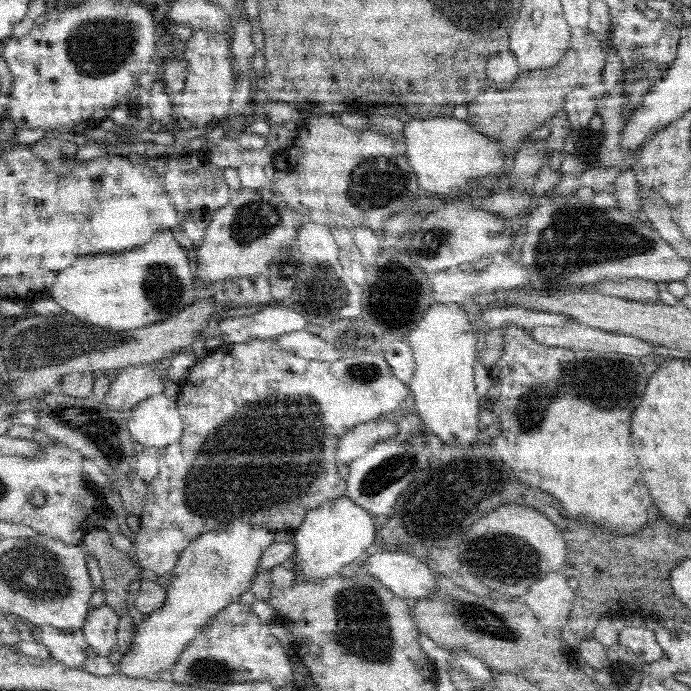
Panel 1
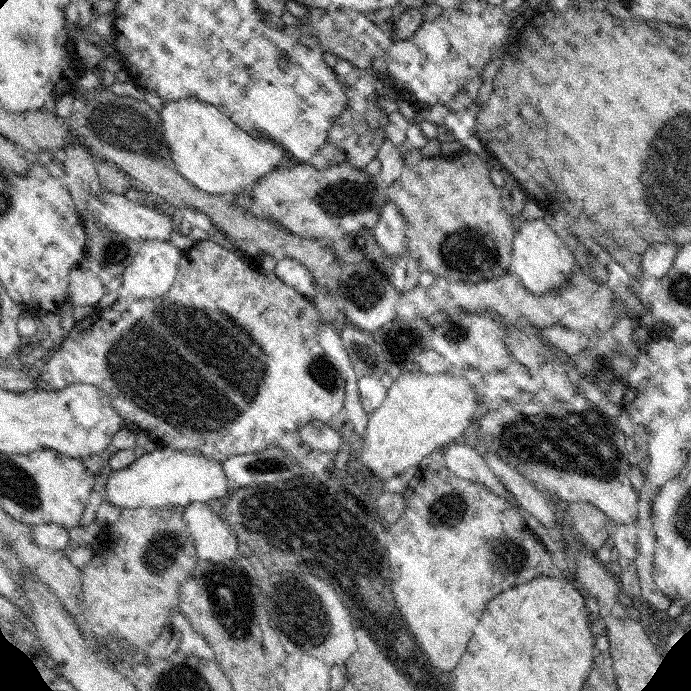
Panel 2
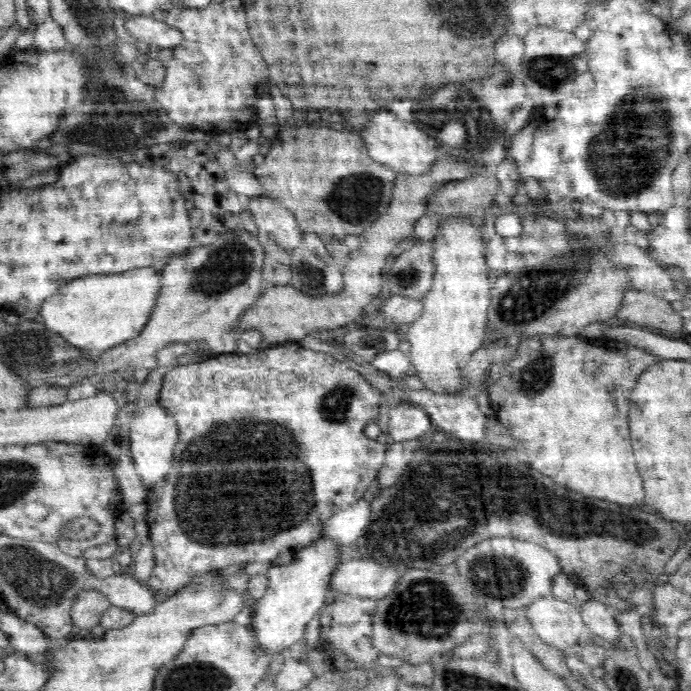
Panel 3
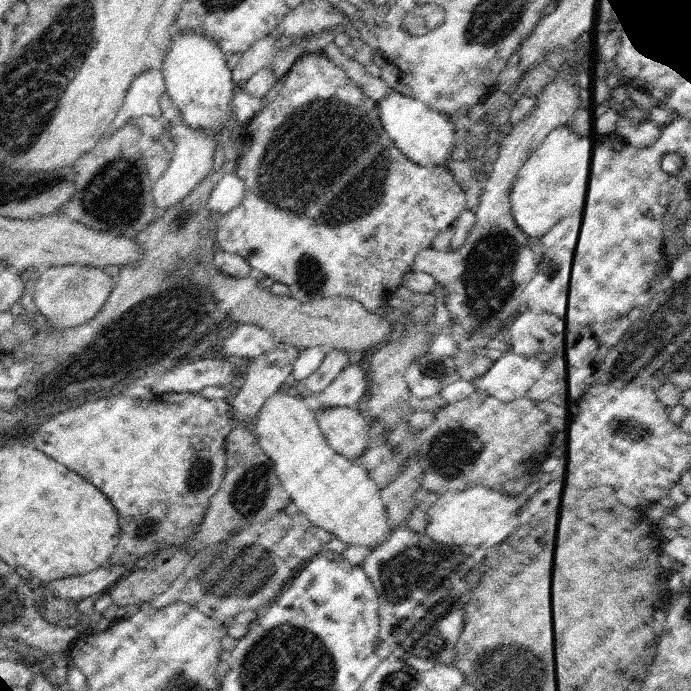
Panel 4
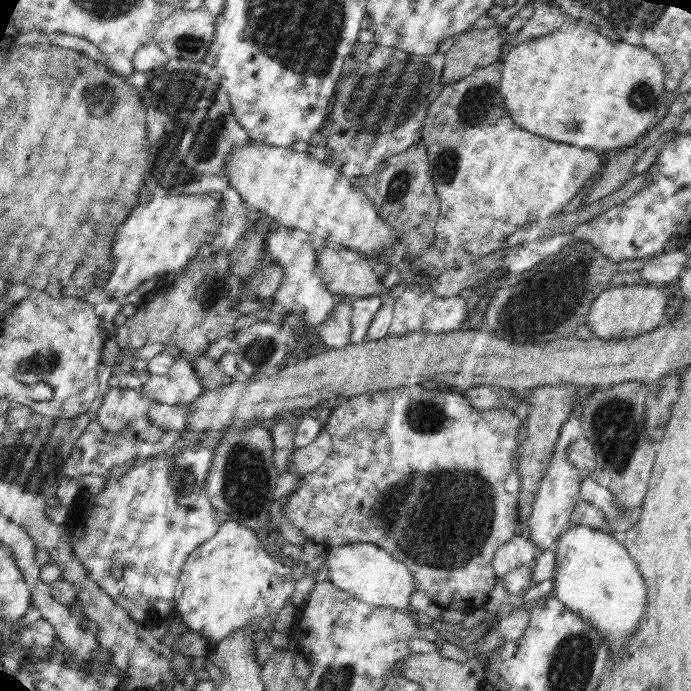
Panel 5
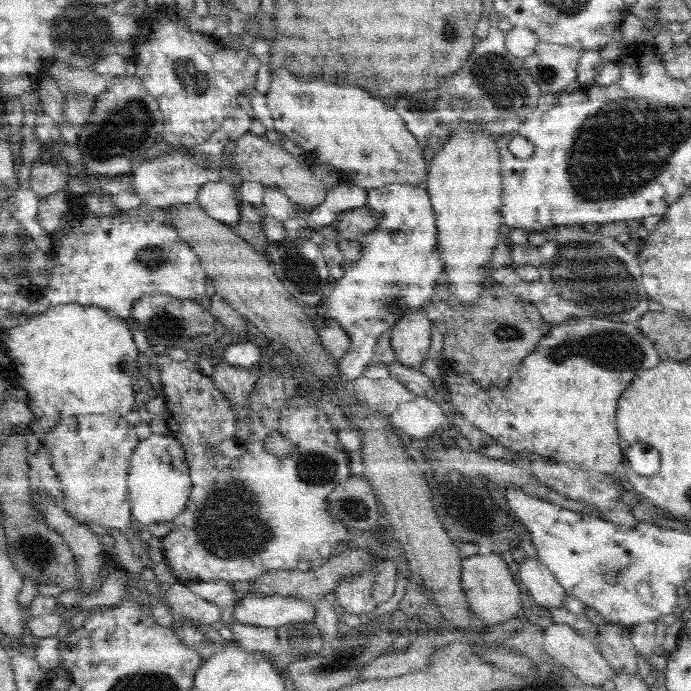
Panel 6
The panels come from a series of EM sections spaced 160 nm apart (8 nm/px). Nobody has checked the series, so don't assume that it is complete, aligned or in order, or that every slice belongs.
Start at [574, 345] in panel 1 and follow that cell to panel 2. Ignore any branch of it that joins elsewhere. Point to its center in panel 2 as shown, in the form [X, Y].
[461, 460]

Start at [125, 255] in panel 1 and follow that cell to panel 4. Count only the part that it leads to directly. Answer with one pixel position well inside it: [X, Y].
[561, 174]

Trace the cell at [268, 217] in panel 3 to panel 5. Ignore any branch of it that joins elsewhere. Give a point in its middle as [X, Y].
[180, 385]

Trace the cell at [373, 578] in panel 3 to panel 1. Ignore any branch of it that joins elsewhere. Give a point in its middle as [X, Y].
[405, 576]

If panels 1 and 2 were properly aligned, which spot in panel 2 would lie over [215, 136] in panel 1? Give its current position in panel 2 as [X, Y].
[400, 105]

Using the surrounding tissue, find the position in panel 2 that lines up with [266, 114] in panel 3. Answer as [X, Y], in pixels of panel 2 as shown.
[452, 125]

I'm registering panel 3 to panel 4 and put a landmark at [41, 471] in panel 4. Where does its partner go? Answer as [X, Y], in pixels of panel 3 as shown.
[652, 471]

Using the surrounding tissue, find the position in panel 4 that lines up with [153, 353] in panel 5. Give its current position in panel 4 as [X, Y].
[540, 402]

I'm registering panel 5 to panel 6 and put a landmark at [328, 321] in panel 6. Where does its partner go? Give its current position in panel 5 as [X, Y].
[316, 350]

